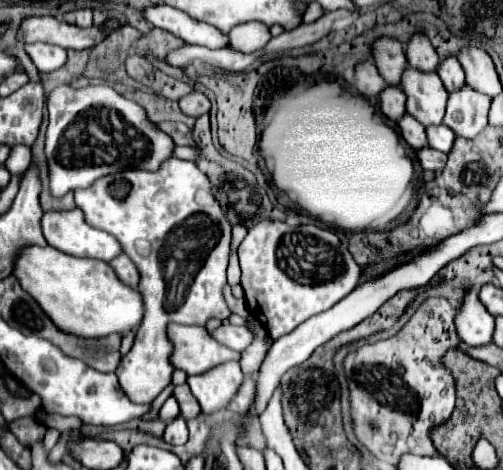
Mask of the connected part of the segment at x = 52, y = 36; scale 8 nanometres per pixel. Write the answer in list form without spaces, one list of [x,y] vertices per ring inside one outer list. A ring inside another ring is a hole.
[[[33,16],[23,20],[19,28],[19,40],[23,44],[47,42],[47,44],[61,46],[65,50],[87,50],[103,42],[117,28],[121,28],[121,22],[113,18],[107,20],[103,26],[79,28],[75,24],[59,22],[53,16]]]

